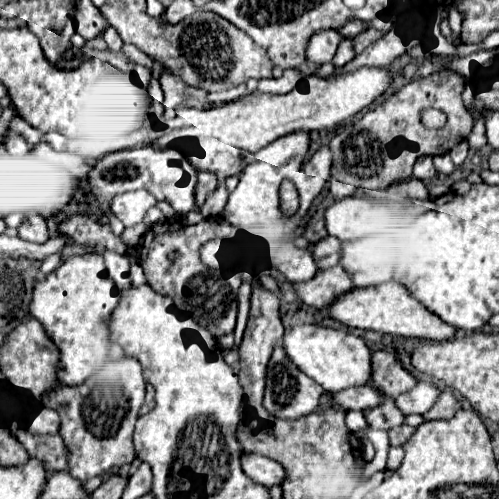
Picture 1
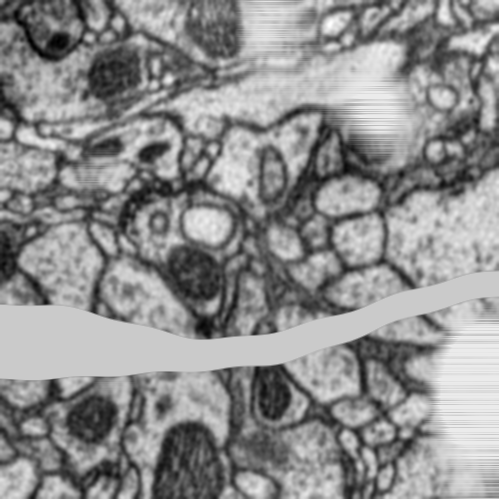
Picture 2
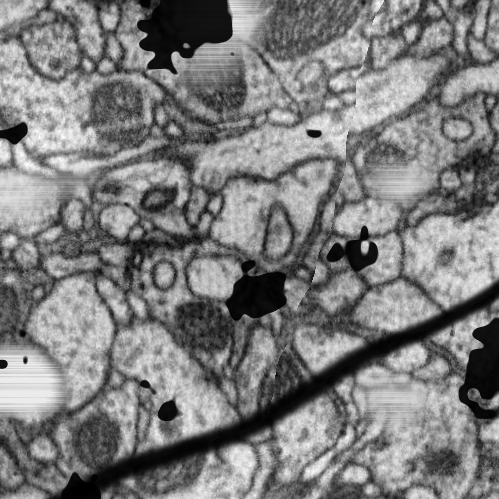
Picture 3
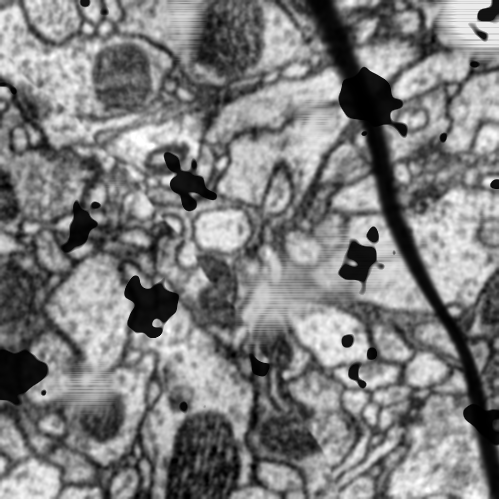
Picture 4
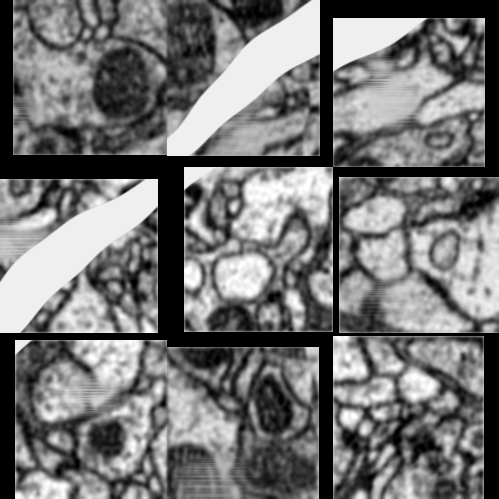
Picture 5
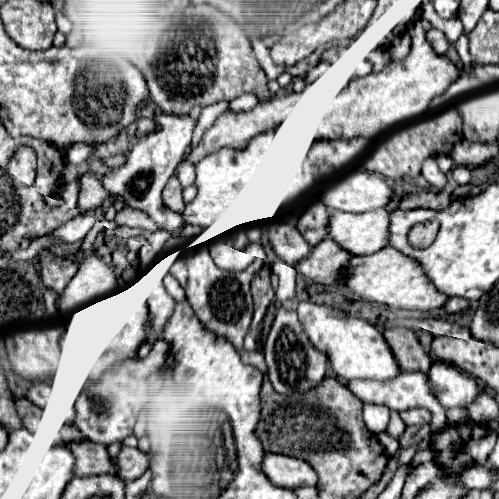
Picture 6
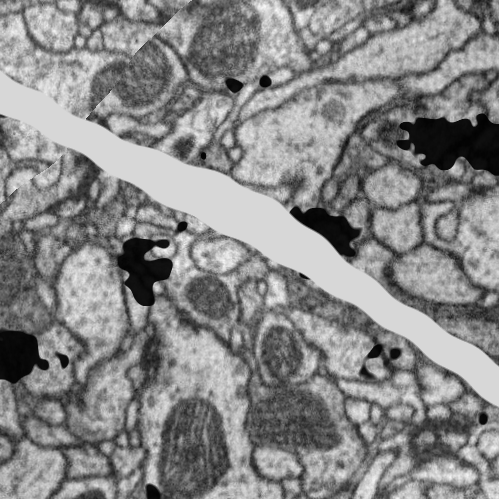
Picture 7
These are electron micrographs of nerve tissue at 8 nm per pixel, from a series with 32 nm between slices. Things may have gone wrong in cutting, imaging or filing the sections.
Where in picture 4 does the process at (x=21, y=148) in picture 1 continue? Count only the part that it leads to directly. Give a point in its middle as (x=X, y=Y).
(x=21, y=141)

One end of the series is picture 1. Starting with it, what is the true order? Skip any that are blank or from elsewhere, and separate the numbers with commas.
1, 2, 3, 4, 5, 6, 7

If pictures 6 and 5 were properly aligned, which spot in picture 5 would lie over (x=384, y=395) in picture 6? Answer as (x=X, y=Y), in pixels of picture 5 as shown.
(x=360, y=395)

